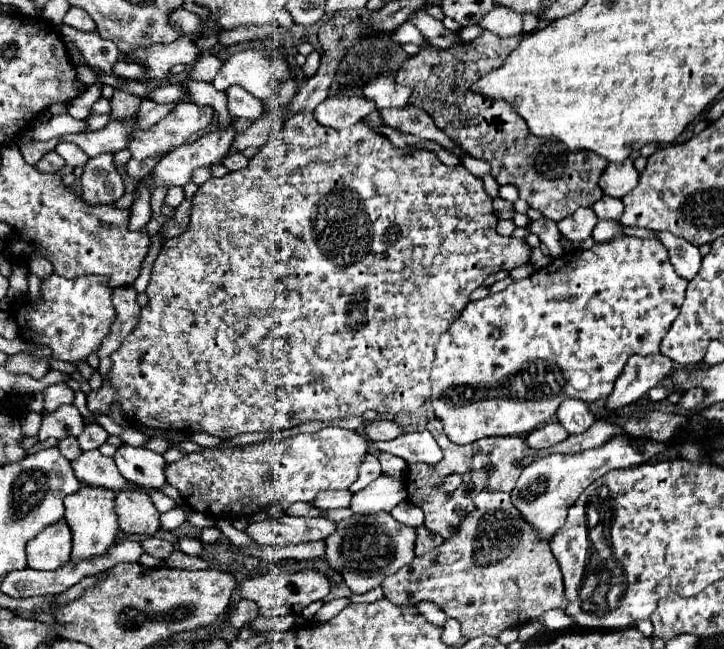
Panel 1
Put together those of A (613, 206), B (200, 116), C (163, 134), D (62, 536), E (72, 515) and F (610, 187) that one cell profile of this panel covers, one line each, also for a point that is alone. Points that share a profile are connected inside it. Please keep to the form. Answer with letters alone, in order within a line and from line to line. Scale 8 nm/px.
A
B C
D
E
F

